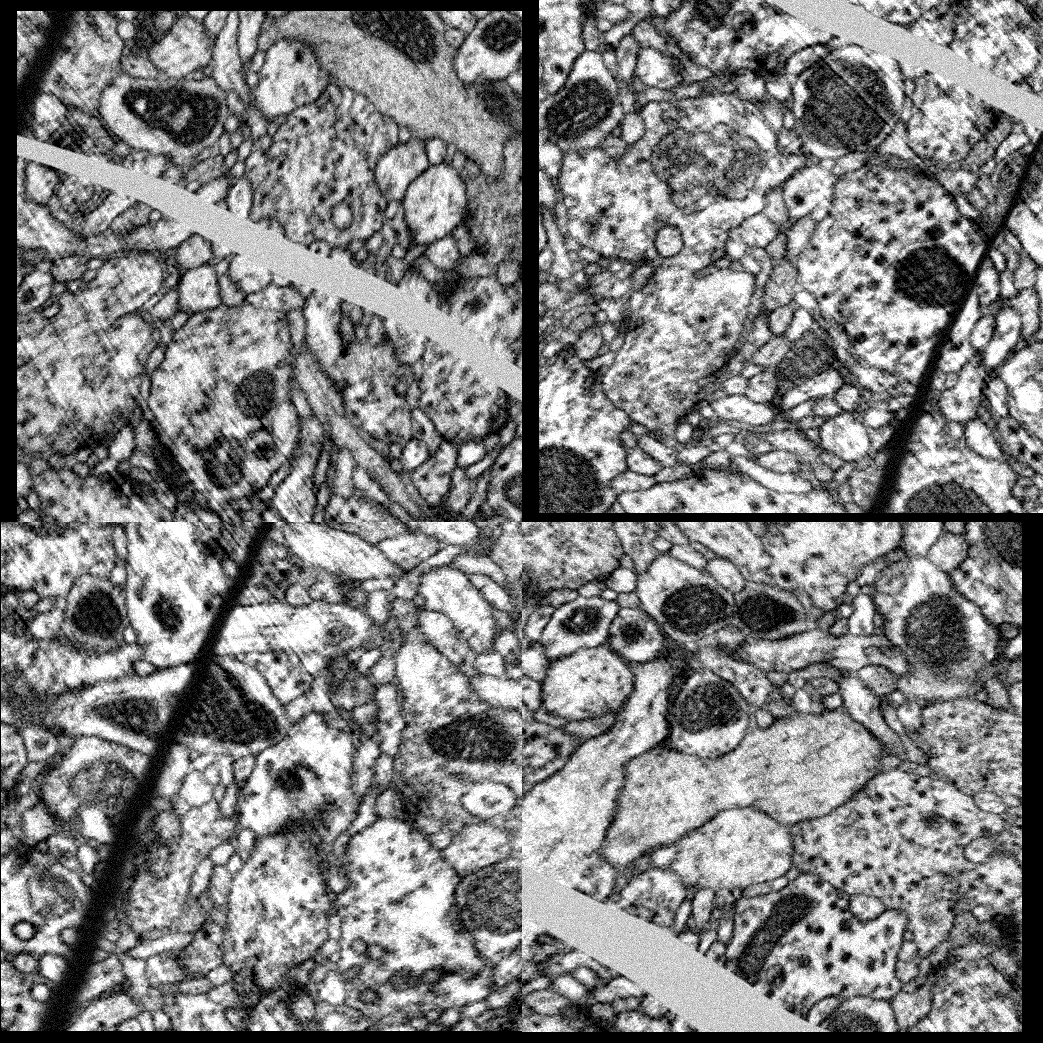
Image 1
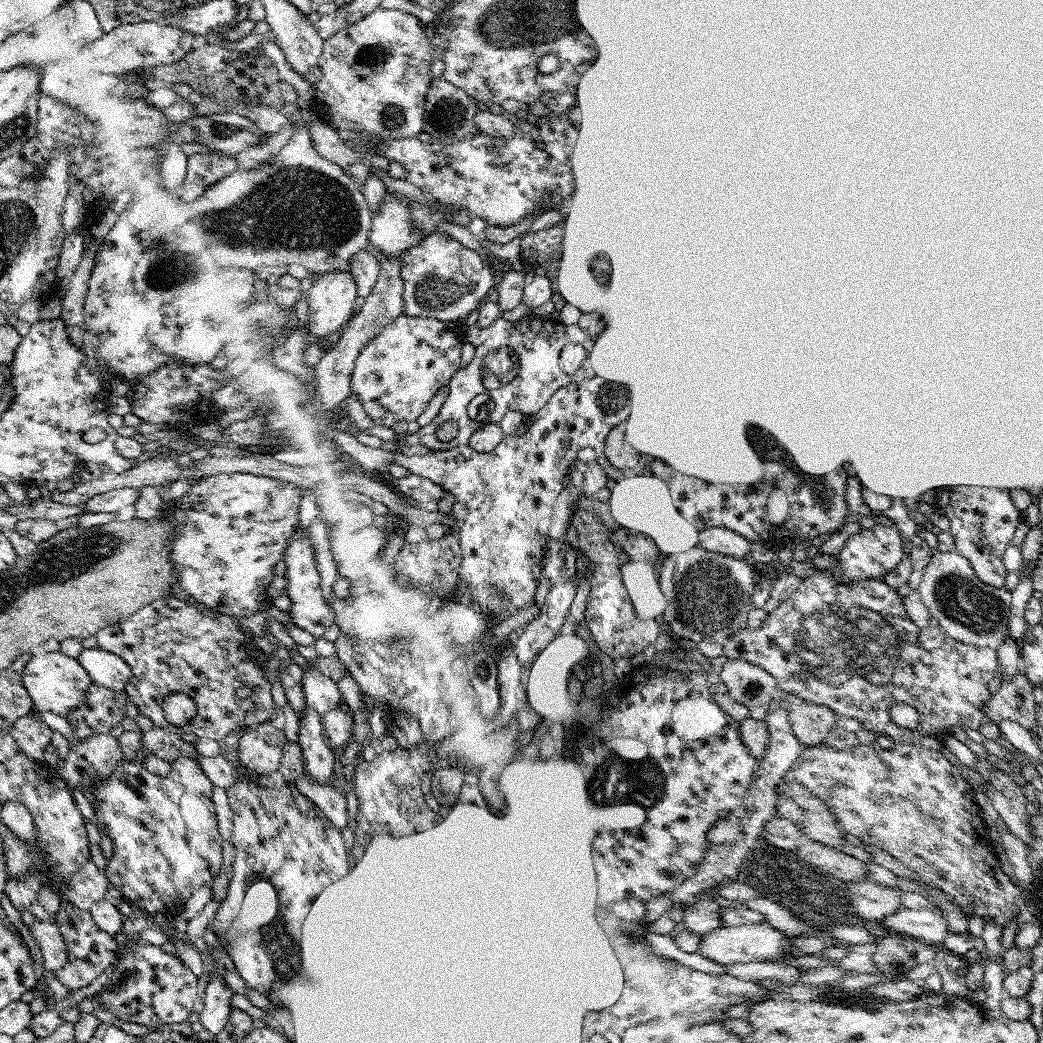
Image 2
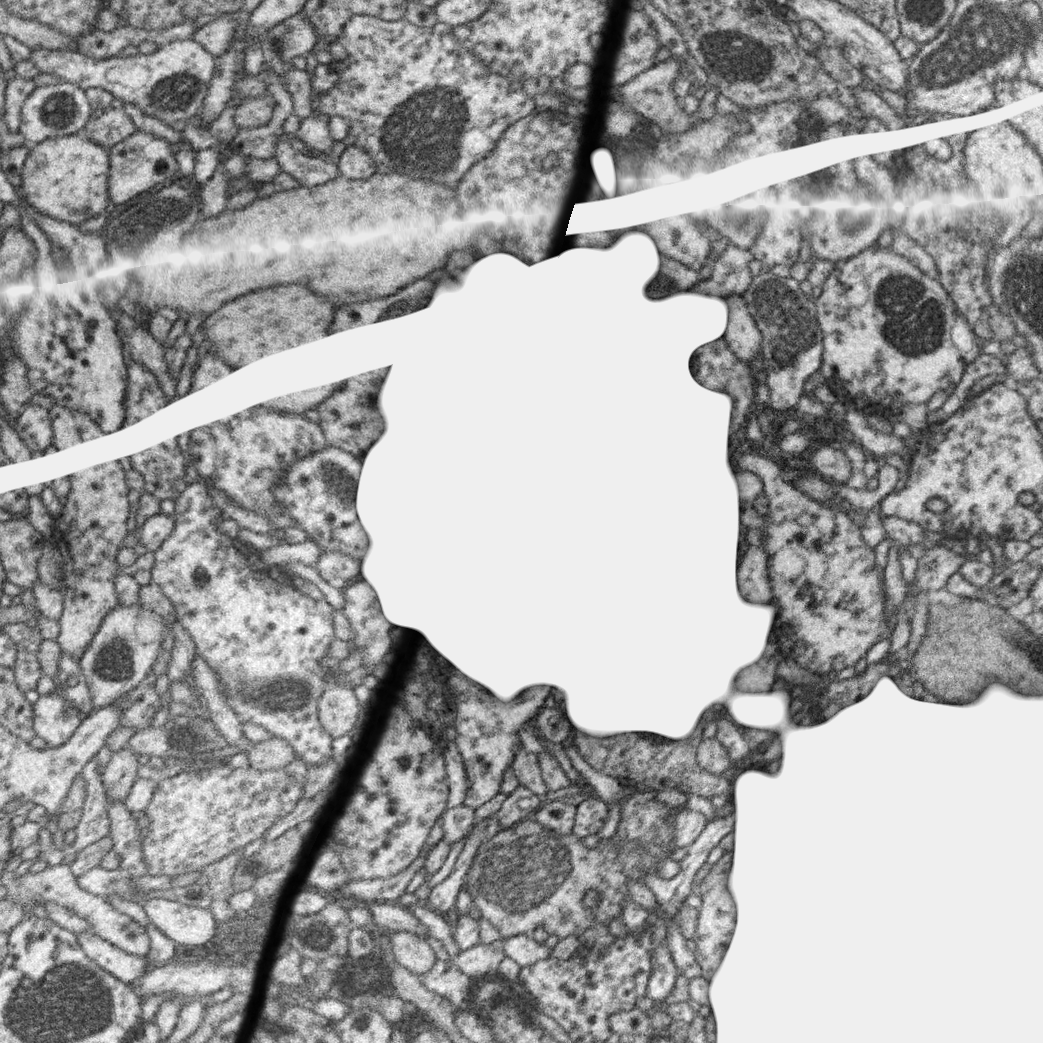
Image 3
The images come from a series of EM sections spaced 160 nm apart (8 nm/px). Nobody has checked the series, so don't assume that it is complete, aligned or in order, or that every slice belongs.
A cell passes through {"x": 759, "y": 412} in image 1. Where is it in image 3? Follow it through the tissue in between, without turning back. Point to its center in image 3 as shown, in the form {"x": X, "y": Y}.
{"x": 184, "y": 925}

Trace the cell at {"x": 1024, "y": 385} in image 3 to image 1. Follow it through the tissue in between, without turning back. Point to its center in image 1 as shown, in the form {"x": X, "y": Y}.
{"x": 502, "y": 897}

